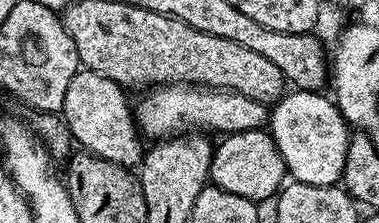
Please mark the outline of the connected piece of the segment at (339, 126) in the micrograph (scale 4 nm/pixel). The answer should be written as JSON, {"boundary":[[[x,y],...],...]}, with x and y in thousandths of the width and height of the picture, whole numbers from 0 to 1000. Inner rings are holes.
{"boundary":[[[760,413],[723,475],[718,623],[739,668],[752,767],[784,816],[887,825],[908,789],[923,565],[897,525],[884,453],[855,457],[855,430],[844,413]]]}

